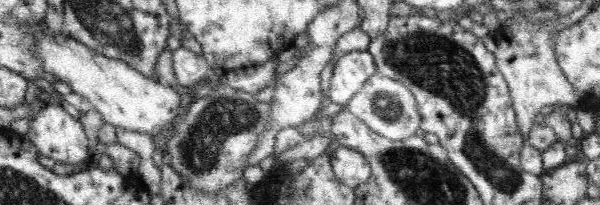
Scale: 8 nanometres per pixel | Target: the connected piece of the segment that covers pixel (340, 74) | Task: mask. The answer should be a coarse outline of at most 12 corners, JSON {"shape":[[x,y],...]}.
{"shape":[[368,49],[345,53],[333,67],[330,100],[347,106],[378,72]]}

